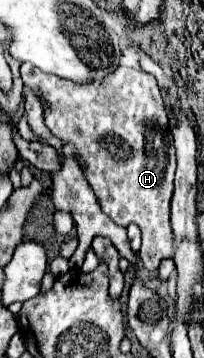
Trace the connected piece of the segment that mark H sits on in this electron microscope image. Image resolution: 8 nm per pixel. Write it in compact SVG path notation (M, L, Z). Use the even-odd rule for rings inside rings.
M22 63L20 74L24 85L32 87L44 101L44 117L50 133L76 145L86 165L84 175L102 211L118 225L136 223L142 229L140 261L148 271L156 271L158 263L164 257L174 257L176 249L170 223L176 155L156 77L118 67L102 83L78 85L46 75L30 63Z

